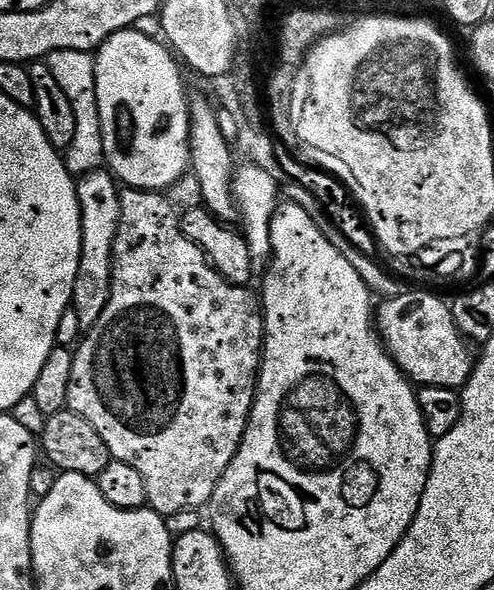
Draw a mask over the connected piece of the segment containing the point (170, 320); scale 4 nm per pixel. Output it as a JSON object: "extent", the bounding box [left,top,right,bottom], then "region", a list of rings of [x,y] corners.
{"extent":[67,188,263,518],"region":[[[124,188],[119,194],[121,199],[121,219],[117,227],[117,239],[113,247],[113,283],[109,303],[106,303],[101,317],[91,329],[82,334],[77,348],[74,350],[73,379],[69,383],[69,399],[67,404],[71,412],[81,415],[89,423],[93,423],[93,431],[105,439],[105,447],[109,447],[112,458],[121,463],[129,463],[133,471],[145,479],[147,505],[160,513],[163,518],[177,515],[190,509],[199,511],[210,506],[211,496],[229,463],[237,455],[239,445],[243,441],[243,433],[247,430],[247,420],[251,418],[251,408],[255,405],[255,390],[259,380],[259,366],[263,355],[263,306],[260,298],[250,292],[248,286],[235,285],[223,278],[211,265],[211,261],[203,254],[203,249],[185,235],[181,213],[173,204],[170,196],[150,189]]]}

